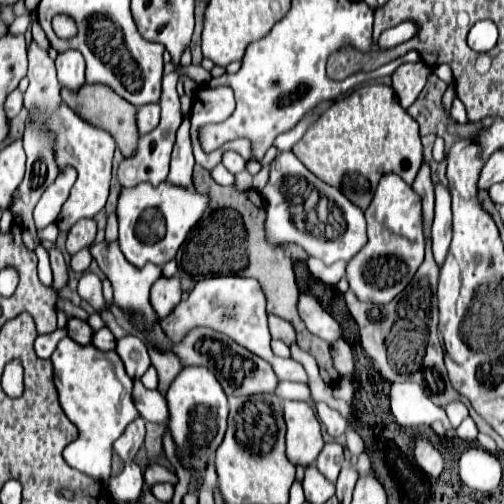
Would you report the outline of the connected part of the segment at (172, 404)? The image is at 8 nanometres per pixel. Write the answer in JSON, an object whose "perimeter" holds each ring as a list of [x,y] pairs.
{"perimeter":[[[184,367],[182,373],[170,383],[166,391],[168,403],[168,431],[176,445],[176,455],[184,469],[192,473],[190,485],[194,491],[200,489],[200,479],[210,463],[214,463],[214,453],[224,439],[226,419],[228,419],[228,399],[208,367]]]}

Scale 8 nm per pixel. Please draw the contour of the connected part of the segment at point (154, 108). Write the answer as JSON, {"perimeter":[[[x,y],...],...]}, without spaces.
{"perimeter":[[[150,103],[150,105],[138,107],[136,127],[138,127],[140,135],[150,133],[158,125],[158,121],[160,121],[160,105],[158,103]]]}

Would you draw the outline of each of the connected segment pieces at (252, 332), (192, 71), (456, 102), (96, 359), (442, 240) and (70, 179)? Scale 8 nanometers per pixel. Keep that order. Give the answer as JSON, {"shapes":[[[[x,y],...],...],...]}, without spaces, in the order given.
{"shapes":[[[[238,275],[202,279],[196,283],[192,293],[184,301],[180,301],[180,305],[166,319],[160,321],[160,325],[174,343],[180,341],[194,327],[210,327],[218,333],[228,335],[238,345],[250,349],[250,353],[266,359],[274,367],[280,379],[300,381],[308,385],[308,375],[300,363],[296,363],[292,358],[276,357],[270,349],[270,331],[268,331],[268,321],[266,321],[266,297],[256,279],[238,277]]],[[[191,64],[188,67],[179,66],[176,68],[179,76],[188,75],[190,76],[198,85],[207,85],[212,79],[210,71],[204,69],[202,66],[196,66]]],[[[454,95],[454,99],[452,99],[450,115],[452,115],[452,119],[456,119],[458,123],[466,123],[466,121],[468,121],[468,119],[466,119],[466,109],[464,109],[462,101],[460,101],[456,95]]],[[[70,337],[58,343],[52,365],[60,407],[78,429],[78,437],[63,450],[64,461],[84,475],[106,483],[110,479],[112,443],[124,433],[126,425],[138,417],[132,403],[132,379],[126,375],[116,351],[102,353],[92,345],[78,345]]],[[[436,185],[436,215],[432,223],[432,255],[438,267],[446,261],[452,241],[452,211],[450,211],[450,193],[444,185]]],[[[68,167],[64,173],[60,173],[56,177],[56,181],[42,193],[38,205],[34,207],[34,223],[36,223],[36,229],[44,229],[48,227],[50,223],[56,221],[58,213],[60,213],[60,207],[64,205],[64,201],[68,199],[68,193],[72,189],[76,181],[76,171],[72,167]]]]}

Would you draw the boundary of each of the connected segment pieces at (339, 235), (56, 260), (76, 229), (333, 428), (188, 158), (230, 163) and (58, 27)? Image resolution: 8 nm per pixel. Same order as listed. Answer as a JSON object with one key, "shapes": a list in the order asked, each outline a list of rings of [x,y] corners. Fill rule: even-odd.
{"shapes":[[[[292,151],[280,153],[272,161],[272,171],[270,171],[270,181],[262,189],[262,201],[266,203],[266,233],[268,241],[274,245],[282,243],[298,243],[308,255],[322,259],[326,265],[332,265],[336,261],[350,261],[364,245],[366,245],[366,221],[364,213],[360,207],[356,207],[352,201],[348,201],[342,191],[318,181],[300,161]]],[[[52,247],[48,251],[50,255],[50,265],[52,265],[52,271],[54,271],[54,289],[60,289],[66,285],[68,281],[68,267],[66,267],[66,261],[62,257],[62,251],[58,247]]],[[[82,219],[74,223],[74,227],[68,231],[68,241],[66,241],[66,251],[70,255],[78,253],[84,247],[90,247],[96,237],[96,221],[94,219]]],[[[316,403],[316,413],[330,437],[340,437],[346,431],[346,419],[336,409],[330,409],[326,403]]],[[[182,121],[176,135],[176,145],[172,151],[170,173],[166,177],[166,183],[176,187],[192,187],[192,167],[194,155],[190,145],[190,121]]],[[[226,151],[224,155],[222,155],[222,165],[230,171],[230,173],[240,173],[242,169],[244,169],[244,159],[238,155],[238,153],[234,153],[234,151]]],[[[57,15],[52,20],[52,27],[57,35],[72,37],[76,33],[74,20],[66,15]]]]}

